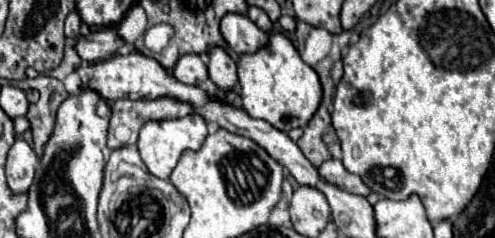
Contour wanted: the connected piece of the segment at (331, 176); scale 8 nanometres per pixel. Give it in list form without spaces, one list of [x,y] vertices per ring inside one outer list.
[[[328,159],[324,161],[320,167],[318,167],[318,173],[322,177],[324,183],[330,183],[334,187],[340,187],[348,193],[356,193],[356,195],[362,195],[366,197],[370,193],[370,189],[362,183],[362,179],[358,179],[358,175],[350,173],[344,169],[342,161],[340,159]]]

